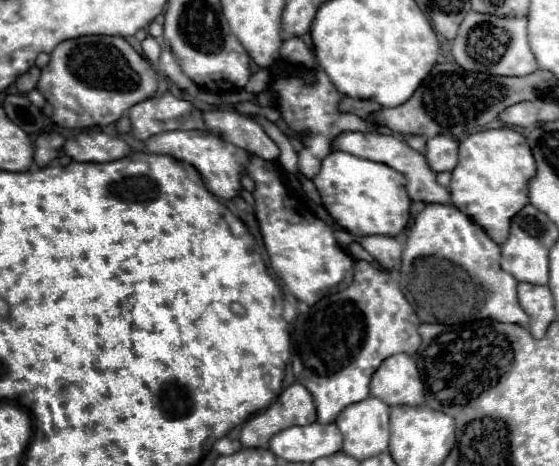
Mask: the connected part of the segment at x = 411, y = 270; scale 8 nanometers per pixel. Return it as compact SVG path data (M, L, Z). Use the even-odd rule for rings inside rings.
M427 204L409 230L409 238L403 250L403 264L399 270L401 290L407 294L407 300L419 314L419 320L427 324L460 324L477 319L491 319L527 326L531 318L527 318L525 310L519 306L517 294L521 282L517 282L501 268L497 272L499 256L501 254L497 254L497 242L493 242L489 234L459 208L453 204Z

